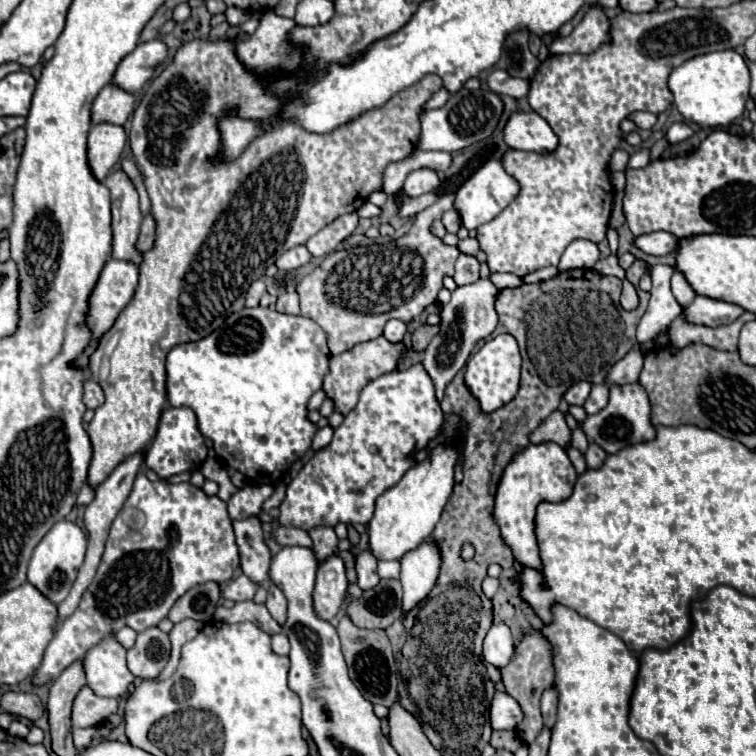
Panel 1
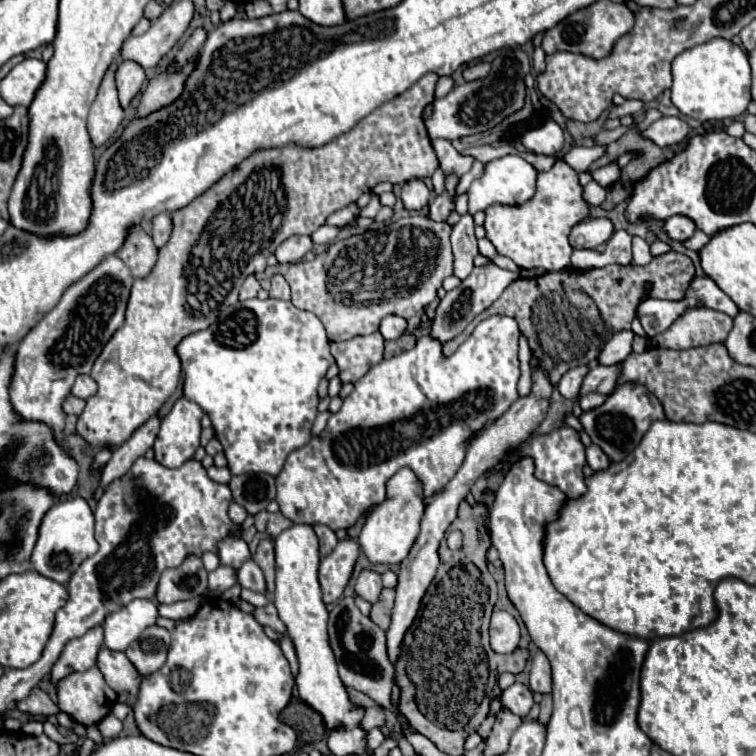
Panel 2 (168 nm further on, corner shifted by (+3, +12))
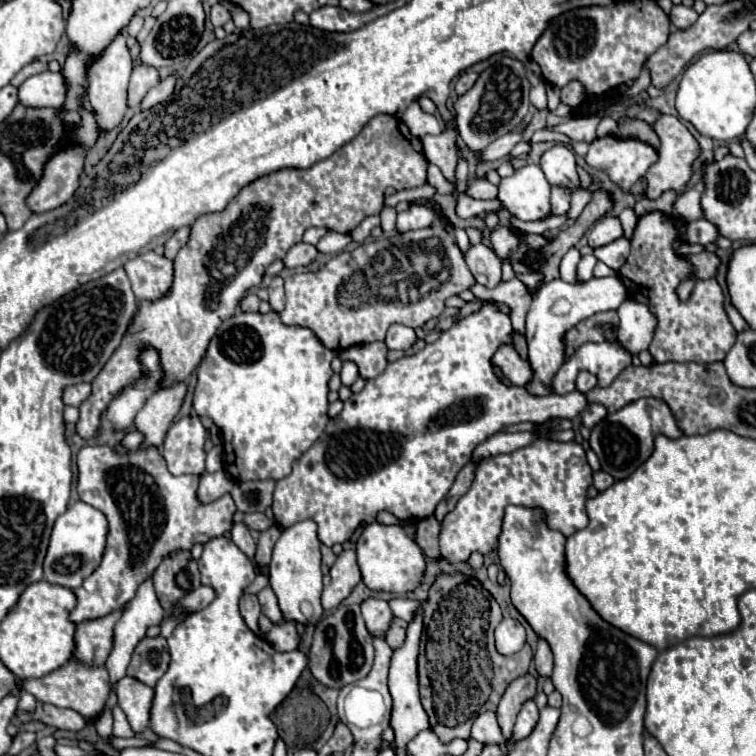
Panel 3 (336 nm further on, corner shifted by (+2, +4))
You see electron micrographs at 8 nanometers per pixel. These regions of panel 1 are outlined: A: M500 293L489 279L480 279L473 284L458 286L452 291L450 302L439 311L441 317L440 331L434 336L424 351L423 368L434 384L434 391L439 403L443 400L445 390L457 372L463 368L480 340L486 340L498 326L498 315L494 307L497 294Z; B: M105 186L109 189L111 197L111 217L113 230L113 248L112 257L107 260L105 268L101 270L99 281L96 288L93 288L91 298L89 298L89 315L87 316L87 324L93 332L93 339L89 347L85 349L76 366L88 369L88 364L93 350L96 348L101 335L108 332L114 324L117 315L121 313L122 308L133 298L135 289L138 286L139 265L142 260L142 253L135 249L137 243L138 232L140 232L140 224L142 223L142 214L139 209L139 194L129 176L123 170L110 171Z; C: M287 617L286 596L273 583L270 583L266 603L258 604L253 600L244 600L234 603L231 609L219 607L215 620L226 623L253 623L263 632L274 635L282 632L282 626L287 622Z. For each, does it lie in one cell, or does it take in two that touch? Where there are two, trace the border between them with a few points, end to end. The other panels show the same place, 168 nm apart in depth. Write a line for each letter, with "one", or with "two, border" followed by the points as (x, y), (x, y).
A: one
B: two, border (111, 257), (127, 259), (138, 265)
C: two, border (266, 603), (269, 615), (281, 627)

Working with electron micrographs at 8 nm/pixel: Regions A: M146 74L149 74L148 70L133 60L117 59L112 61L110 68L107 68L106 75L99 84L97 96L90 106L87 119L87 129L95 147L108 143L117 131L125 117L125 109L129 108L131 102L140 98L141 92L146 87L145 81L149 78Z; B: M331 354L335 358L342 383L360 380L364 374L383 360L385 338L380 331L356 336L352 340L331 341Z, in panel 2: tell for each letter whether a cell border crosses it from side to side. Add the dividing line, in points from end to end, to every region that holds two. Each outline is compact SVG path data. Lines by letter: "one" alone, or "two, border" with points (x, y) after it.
A: two, border (119, 60), (114, 73), (114, 81), (119, 103), (124, 109)
B: one

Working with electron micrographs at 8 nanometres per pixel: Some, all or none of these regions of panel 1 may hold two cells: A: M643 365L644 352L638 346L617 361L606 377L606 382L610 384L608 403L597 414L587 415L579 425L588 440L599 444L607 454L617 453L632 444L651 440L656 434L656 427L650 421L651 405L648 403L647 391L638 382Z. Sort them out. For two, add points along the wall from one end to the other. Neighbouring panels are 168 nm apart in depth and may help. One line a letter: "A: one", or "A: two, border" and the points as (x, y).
A: two, border (637, 382), (623, 383), (610, 384)

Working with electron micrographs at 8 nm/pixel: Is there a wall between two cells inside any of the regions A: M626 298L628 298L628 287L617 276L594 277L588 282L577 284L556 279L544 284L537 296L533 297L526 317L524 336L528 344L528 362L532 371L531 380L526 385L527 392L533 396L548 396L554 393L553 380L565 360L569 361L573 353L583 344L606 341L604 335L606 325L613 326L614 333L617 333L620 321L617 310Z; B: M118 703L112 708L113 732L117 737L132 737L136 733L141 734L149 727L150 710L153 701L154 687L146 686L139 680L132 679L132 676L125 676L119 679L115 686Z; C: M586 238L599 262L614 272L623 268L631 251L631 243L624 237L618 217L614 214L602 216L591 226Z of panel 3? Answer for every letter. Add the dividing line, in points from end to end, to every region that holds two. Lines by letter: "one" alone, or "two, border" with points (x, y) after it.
A: two, border (616, 311), (597, 311), (572, 326), (563, 335), (565, 359)
B: two, border (117, 703), (126, 715), (126, 719), (135, 733)
C: two, border (623, 237), (613, 239), (609, 243), (594, 249)

